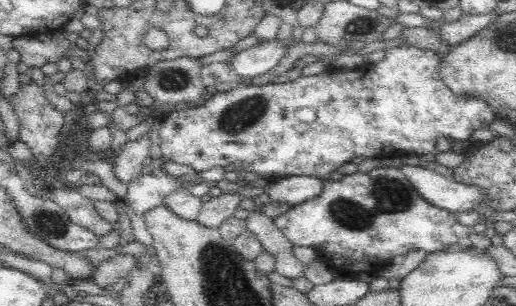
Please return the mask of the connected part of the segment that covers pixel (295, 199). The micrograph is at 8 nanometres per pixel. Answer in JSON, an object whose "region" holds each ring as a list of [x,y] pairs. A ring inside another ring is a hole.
{"region":[[[295,175],[276,178],[266,187],[272,201],[284,201],[292,206],[317,197],[324,188],[325,180],[310,175]]]}

